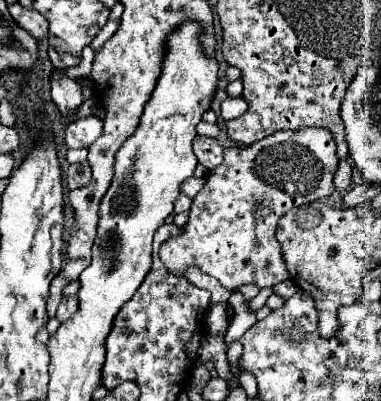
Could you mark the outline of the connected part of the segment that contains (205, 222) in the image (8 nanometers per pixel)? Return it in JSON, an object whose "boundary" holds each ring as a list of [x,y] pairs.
{"boundary":[[[303,128],[295,132],[283,130],[245,148],[227,148],[223,164],[207,172],[207,184],[193,198],[189,222],[183,226],[183,234],[163,242],[163,246],[159,248],[161,262],[165,264],[167,272],[179,276],[185,276],[185,270],[195,266],[201,272],[217,278],[221,286],[231,292],[243,284],[257,284],[259,288],[265,288],[287,280],[287,266],[283,262],[281,246],[275,238],[277,222],[285,212],[295,206],[331,196],[337,164],[339,160],[335,152],[335,142],[331,134],[323,128]]]}

